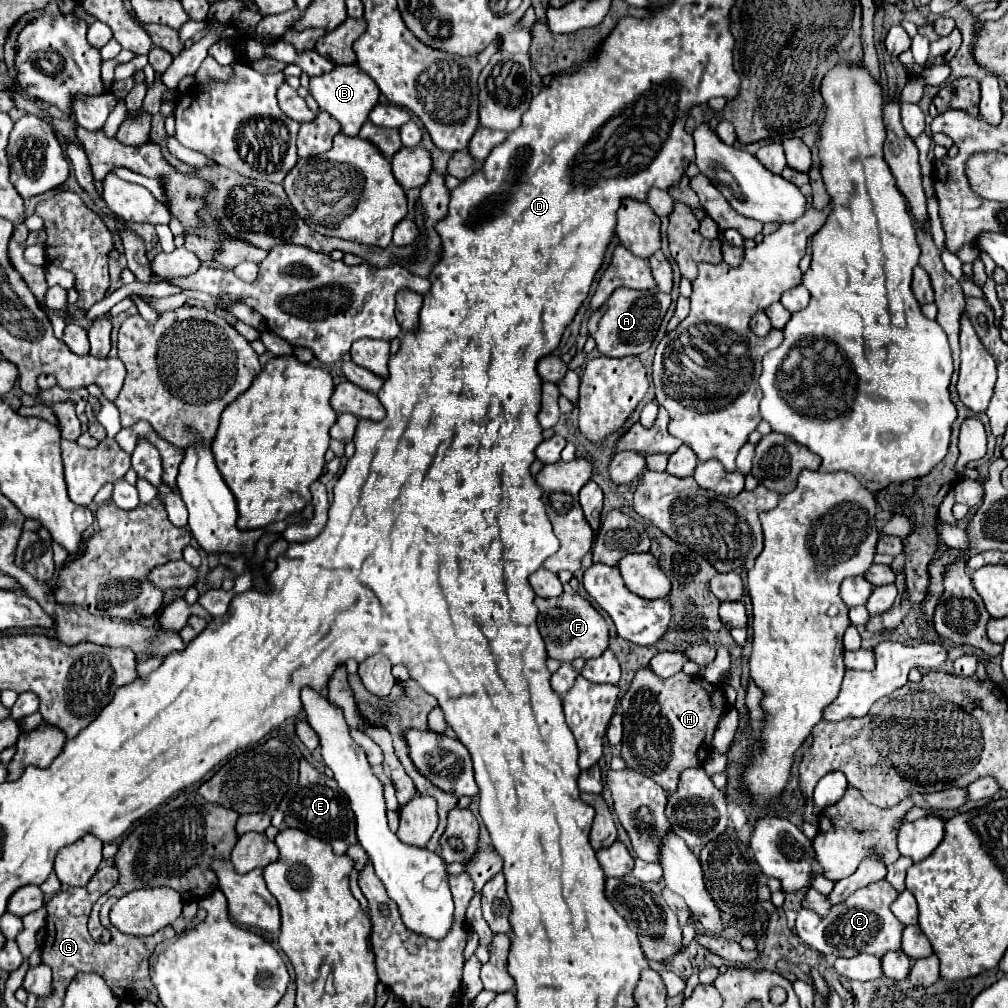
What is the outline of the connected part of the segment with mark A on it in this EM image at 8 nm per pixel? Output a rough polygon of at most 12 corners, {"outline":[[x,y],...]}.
{"outline":[[619,287],[589,317],[605,357],[647,351],[671,305]]}

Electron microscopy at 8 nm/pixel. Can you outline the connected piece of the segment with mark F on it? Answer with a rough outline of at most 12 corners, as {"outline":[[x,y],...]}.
{"outline":[[581,595],[535,597],[551,659],[599,657],[605,619]]}

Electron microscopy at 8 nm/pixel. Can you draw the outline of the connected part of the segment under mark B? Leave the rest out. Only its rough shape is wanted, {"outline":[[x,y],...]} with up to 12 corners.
{"outline":[[357,65],[311,77],[309,93],[355,137],[379,89]]}

